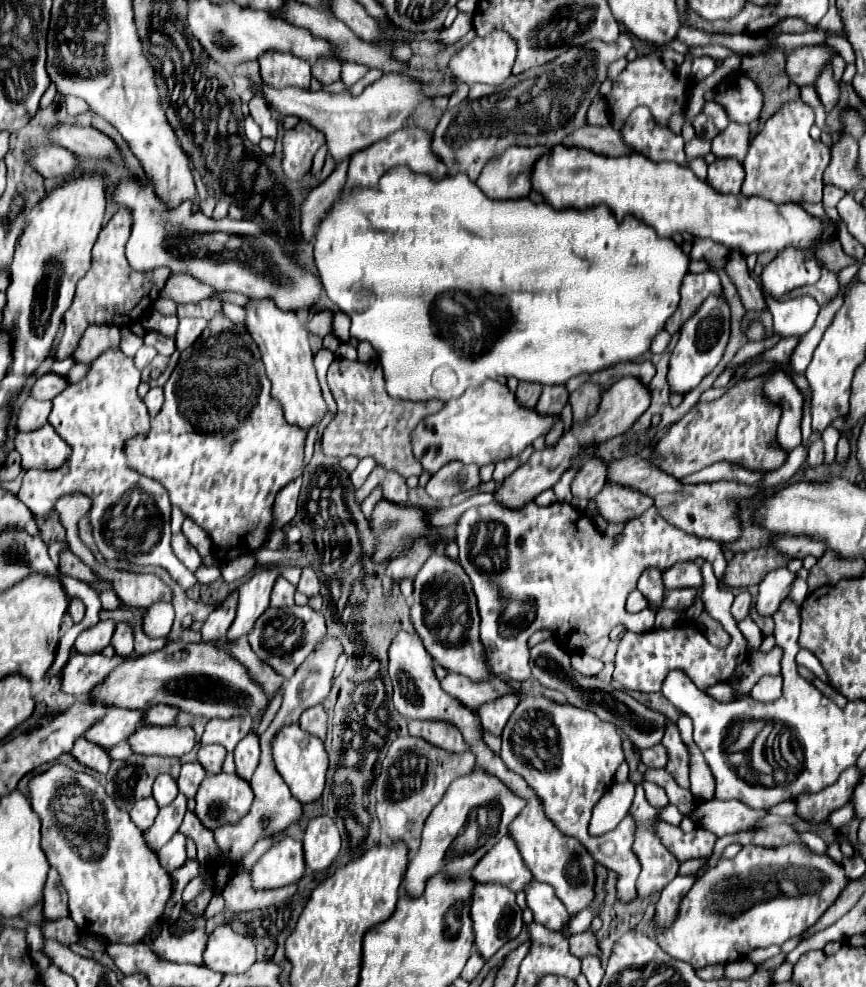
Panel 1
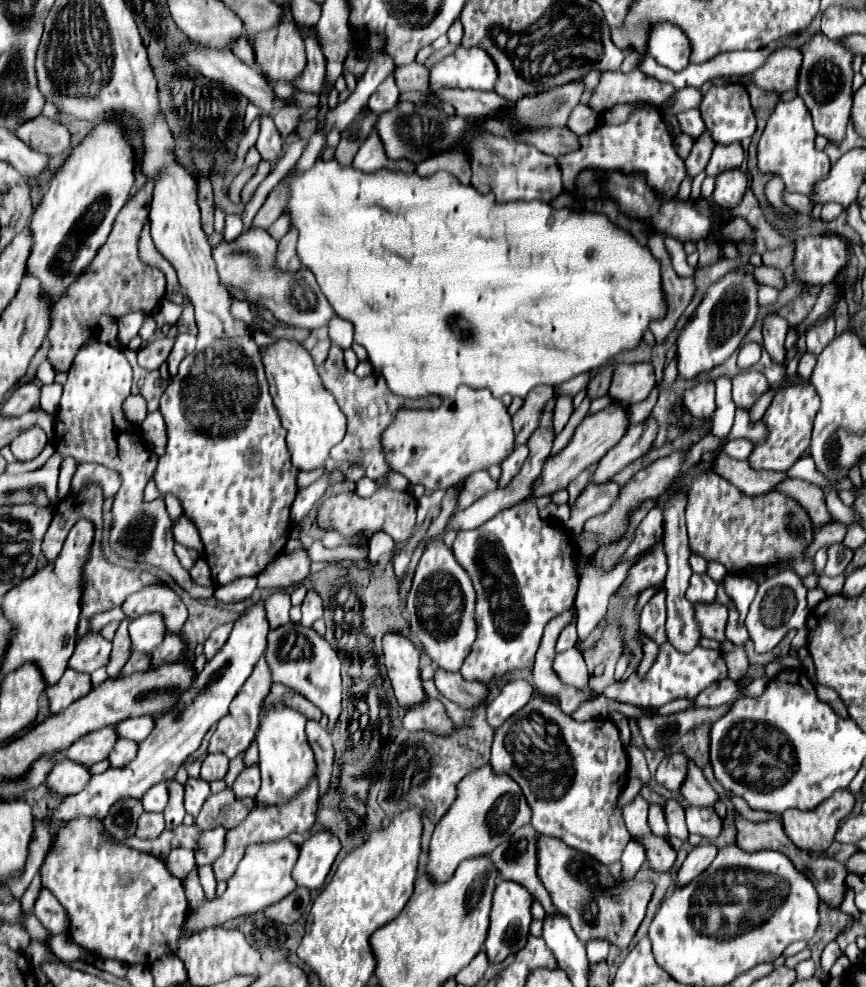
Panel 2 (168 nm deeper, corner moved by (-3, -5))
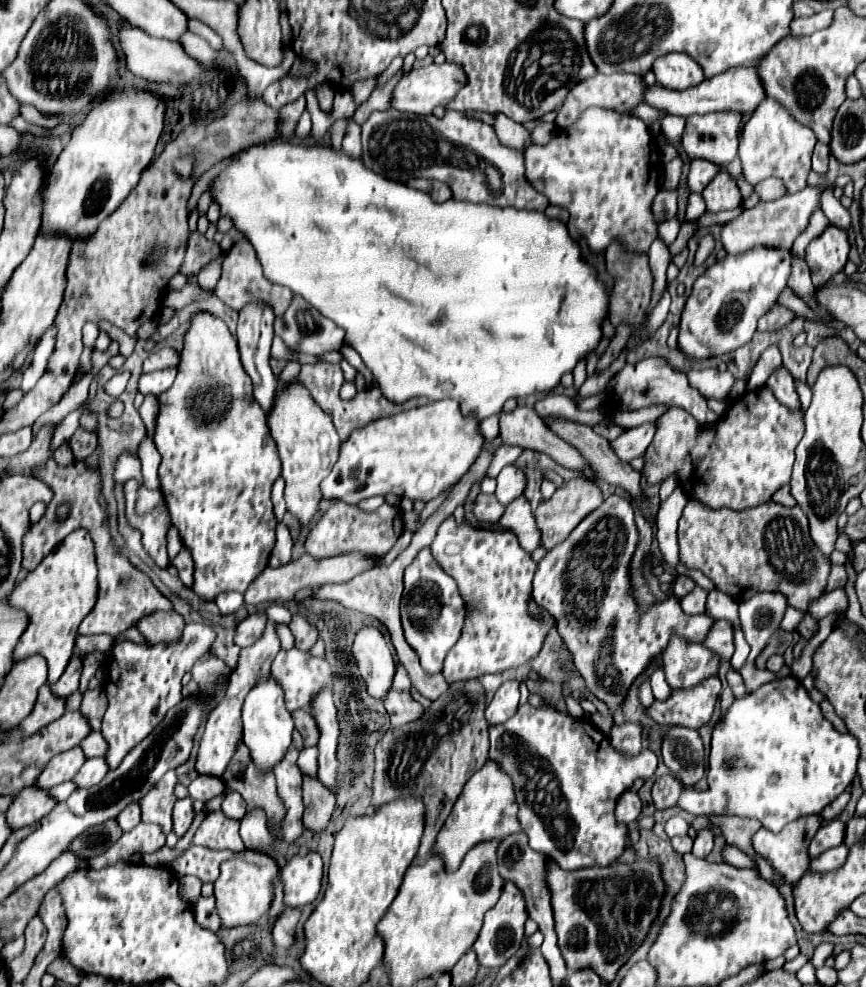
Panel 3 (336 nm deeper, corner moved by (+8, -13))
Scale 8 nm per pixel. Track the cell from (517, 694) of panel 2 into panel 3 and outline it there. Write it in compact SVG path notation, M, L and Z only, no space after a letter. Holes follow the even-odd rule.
M507 681L497 689L493 701L487 705L485 719L489 725L505 723L509 717L515 715L517 707L519 707L519 683Z

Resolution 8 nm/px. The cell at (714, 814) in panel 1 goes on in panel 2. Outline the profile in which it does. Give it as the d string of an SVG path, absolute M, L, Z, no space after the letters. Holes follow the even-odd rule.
M688 807L686 825L690 833L698 833L710 841L714 841L722 831L722 819L716 815L714 809L704 807Z

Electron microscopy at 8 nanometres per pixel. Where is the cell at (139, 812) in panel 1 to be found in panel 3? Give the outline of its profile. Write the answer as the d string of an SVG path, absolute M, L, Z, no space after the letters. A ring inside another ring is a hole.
M139 823L135 829L121 835L121 839L109 847L103 855L89 861L89 867L103 869L119 861L129 861L135 853L153 853L165 845L165 835L153 823Z

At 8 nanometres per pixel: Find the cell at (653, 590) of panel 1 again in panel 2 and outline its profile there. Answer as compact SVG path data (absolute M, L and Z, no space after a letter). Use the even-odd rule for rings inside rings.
M666 591L656 593L646 607L642 609L642 617L640 617L640 629L654 639L658 645L664 645L668 641L666 631L664 631L664 623L666 623L666 605L664 605L664 597Z

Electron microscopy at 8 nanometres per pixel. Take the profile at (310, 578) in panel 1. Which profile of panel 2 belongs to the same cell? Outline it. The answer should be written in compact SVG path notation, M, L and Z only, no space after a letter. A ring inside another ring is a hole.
M308 591L306 593L306 599L302 603L302 621L300 625L306 625L306 627L312 627L314 621L318 621L324 613L324 605L322 605L322 599L318 597L316 591Z

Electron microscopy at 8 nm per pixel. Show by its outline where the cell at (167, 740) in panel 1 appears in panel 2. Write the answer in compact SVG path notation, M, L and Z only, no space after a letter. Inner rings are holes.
M118 739L116 745L112 747L112 753L108 755L110 767L124 767L126 763L130 763L136 755L136 747L138 747L138 743L134 743L134 741Z

